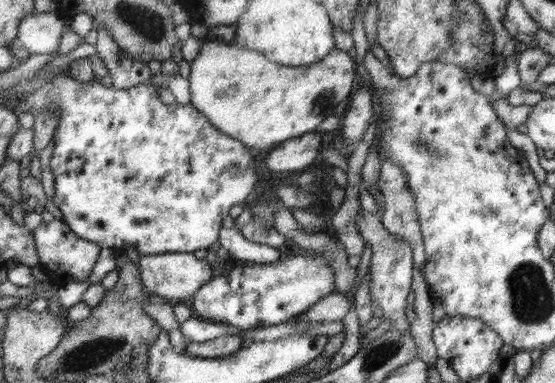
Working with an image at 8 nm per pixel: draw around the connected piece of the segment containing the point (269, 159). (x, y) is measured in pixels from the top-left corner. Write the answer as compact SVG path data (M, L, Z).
M307 133L300 137L288 139L278 147L268 151L264 163L272 171L304 170L316 161L322 147L322 133Z

